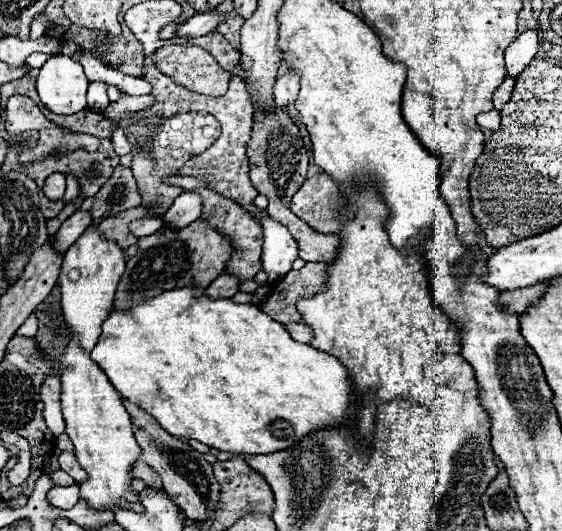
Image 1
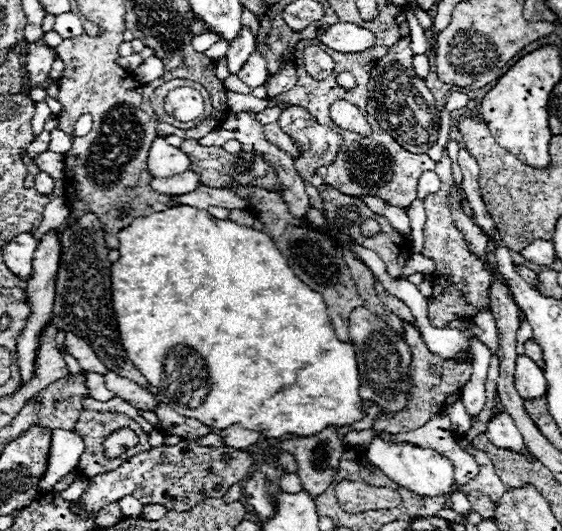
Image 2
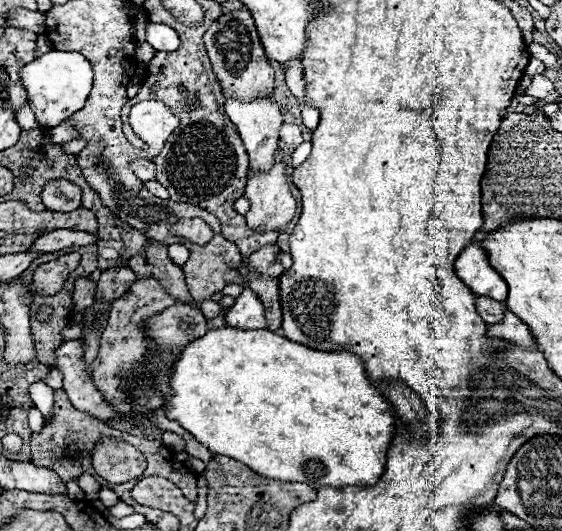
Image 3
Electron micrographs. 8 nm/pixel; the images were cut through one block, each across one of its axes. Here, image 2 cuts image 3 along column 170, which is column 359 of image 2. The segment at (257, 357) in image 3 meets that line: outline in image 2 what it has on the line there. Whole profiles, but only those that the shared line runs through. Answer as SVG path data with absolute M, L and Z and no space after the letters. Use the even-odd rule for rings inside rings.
M172 206L164 212L136 218L128 228L118 232L120 258L112 264L112 304L116 310L118 332L122 346L130 362L146 376L146 380L158 388L158 402L172 406L182 416L194 416L210 428L228 428L230 424L242 424L244 428L258 430L266 438L282 438L286 434L312 436L328 426L344 428L366 416L364 400L360 398L360 376L354 346L336 338L326 312L322 294L308 288L288 266L282 252L276 248L272 238L260 230L238 226L232 220L218 220L206 210L192 206Z

